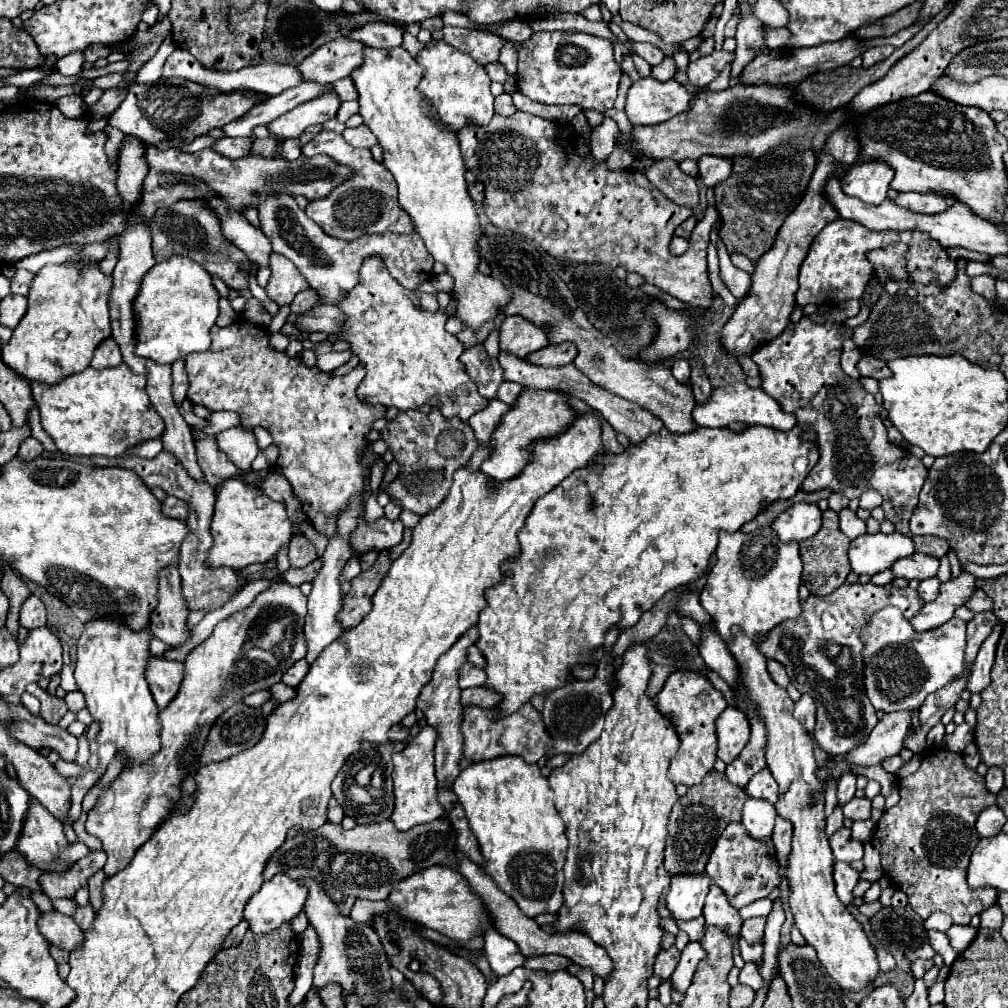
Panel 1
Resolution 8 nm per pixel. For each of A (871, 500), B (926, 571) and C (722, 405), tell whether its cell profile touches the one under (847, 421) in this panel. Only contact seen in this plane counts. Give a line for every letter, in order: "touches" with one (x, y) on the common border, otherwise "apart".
A: touches (874, 490)
B: touches (928, 554)
C: touches (779, 404)

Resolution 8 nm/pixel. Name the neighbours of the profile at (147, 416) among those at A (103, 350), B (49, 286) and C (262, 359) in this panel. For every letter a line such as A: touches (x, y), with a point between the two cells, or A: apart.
A: touches (105, 367)
B: touches (59, 380)
C: apart

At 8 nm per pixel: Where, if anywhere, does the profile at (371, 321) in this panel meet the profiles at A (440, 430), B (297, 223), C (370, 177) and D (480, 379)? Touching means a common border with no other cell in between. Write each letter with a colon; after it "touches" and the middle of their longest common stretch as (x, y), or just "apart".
A: touches (440, 412)
B: touches (388, 272)
C: apart
D: touches (470, 376)

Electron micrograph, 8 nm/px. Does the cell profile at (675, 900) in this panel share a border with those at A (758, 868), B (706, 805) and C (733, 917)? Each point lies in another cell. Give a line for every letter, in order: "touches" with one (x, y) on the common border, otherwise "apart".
A: touches (708, 876)
B: touches (686, 873)
C: touches (704, 899)

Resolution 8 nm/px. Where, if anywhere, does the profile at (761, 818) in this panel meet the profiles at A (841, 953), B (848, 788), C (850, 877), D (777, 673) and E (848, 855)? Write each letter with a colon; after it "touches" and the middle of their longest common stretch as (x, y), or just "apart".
A: touches (775, 809)
B: apart
C: apart
D: apart
E: apart

